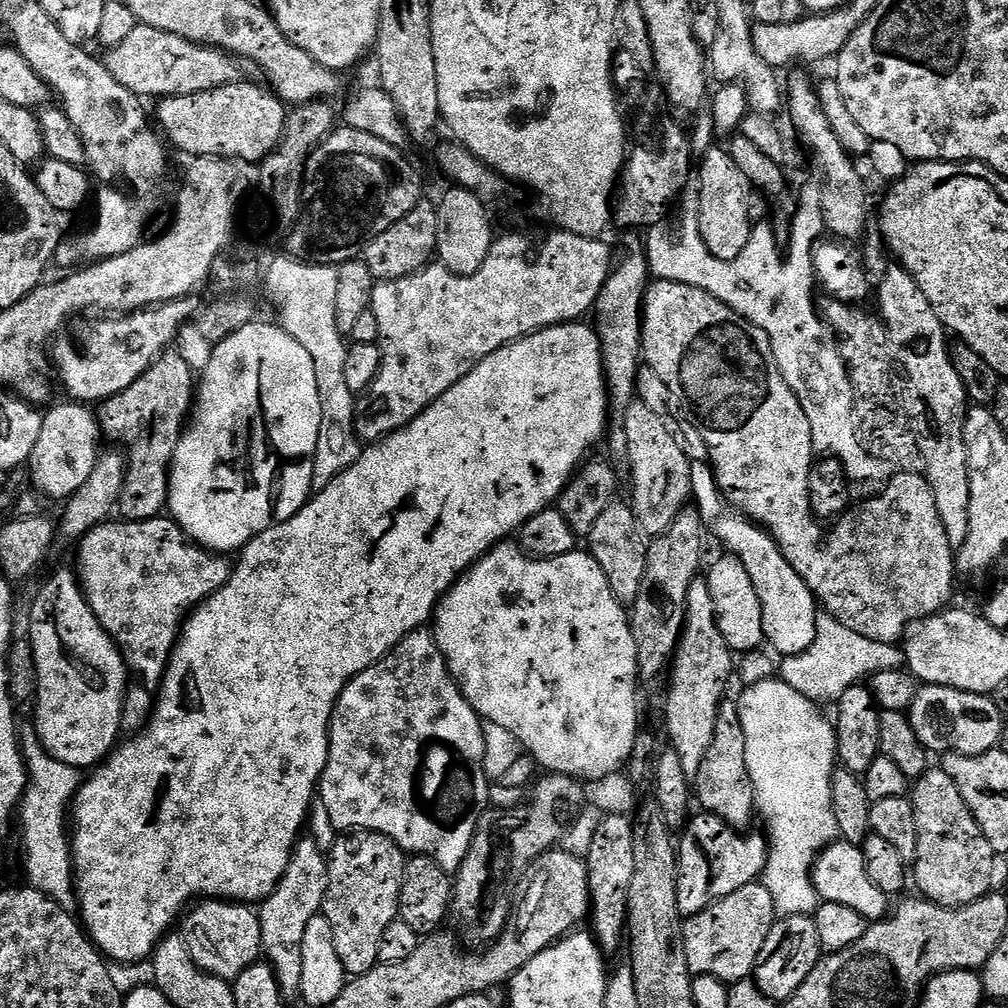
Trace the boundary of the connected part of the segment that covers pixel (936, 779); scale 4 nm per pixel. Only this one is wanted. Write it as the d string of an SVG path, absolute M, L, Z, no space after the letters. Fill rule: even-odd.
M938 766L929 768L915 781L910 799L915 808L915 825L920 828L918 850L912 861L916 884L921 891L919 893L943 908L961 908L973 904L993 891L998 855L986 840L975 816L966 806L965 799L960 795L957 784L948 772Z

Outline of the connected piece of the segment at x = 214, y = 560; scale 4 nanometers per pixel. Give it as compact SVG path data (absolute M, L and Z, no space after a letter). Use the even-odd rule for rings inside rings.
M171 518L112 523L100 524L79 541L80 587L83 588L84 597L88 599L98 622L113 636L124 653L124 662L130 666L135 679L145 688L156 690L164 682L164 675L172 652L176 649L184 621L228 582L234 564L227 555L201 548Z

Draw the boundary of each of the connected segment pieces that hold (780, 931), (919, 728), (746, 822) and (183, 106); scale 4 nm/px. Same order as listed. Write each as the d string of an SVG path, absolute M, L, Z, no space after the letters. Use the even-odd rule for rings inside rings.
M811 915L777 919L756 959L754 979L758 990L768 1000L788 1000L798 990L798 986L802 986L802 982L810 978L810 970L814 970L814 966L821 959L822 949L816 921Z
M925 683L917 687L914 702L906 713L918 742L929 753L944 752L958 756L981 756L1001 743L1006 727L1005 717L998 710L995 699L982 692L963 692L946 686Z
M728 698L720 705L720 713L716 719L714 742L710 742L710 750L704 756L702 770L694 777L694 796L705 813L718 816L730 827L737 830L748 830L752 824L752 816L757 815L756 791L750 782L750 774L746 770L746 734L742 730L742 718L735 699Z
M247 82L227 84L198 94L165 96L157 104L160 105L156 116L154 112L154 120L159 131L173 149L181 148L192 158L222 156L233 162L263 162L280 145L284 123L288 120L286 105L275 92Z

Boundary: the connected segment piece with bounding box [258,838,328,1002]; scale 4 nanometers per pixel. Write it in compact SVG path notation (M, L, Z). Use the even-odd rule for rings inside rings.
M302 838L292 851L290 866L278 882L278 886L259 905L258 915L262 926L262 952L267 963L276 972L280 994L285 1001L300 1000L302 986L302 937L306 935L306 922L321 915L326 886L328 885L328 856L316 840Z

